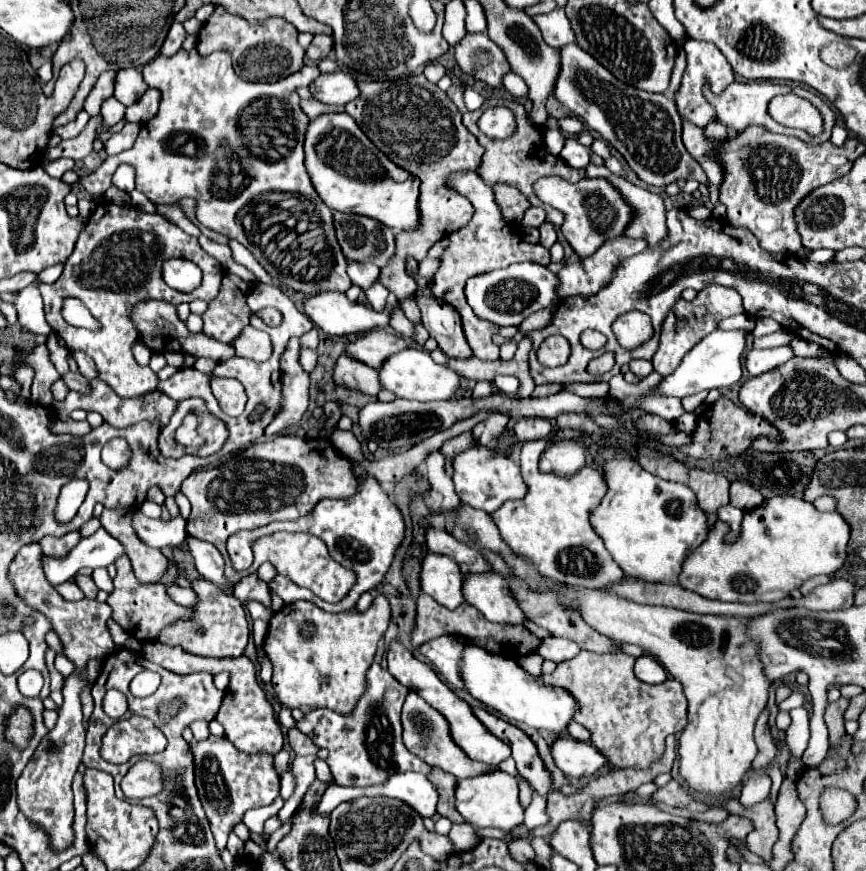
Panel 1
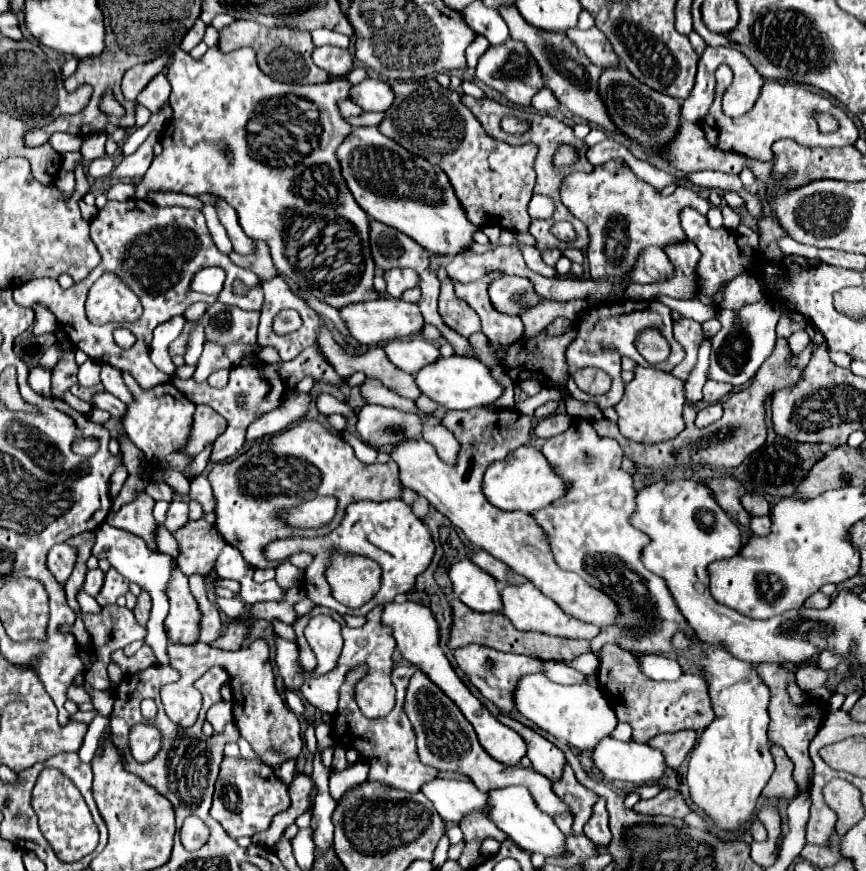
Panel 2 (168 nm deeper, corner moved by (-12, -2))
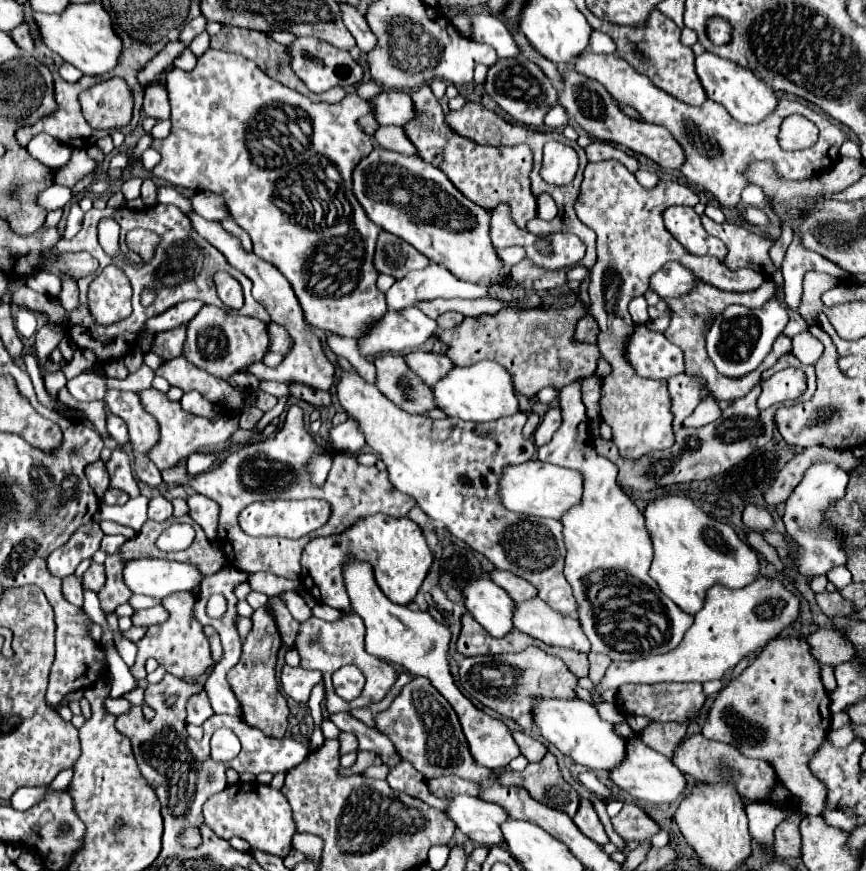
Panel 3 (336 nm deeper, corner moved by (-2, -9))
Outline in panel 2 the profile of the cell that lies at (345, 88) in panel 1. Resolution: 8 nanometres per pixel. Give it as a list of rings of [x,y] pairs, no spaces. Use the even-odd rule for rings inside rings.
[[[364,78],[360,84],[354,84],[350,88],[350,100],[358,104],[364,112],[384,112],[394,100],[392,88],[388,82],[376,80],[376,78]]]

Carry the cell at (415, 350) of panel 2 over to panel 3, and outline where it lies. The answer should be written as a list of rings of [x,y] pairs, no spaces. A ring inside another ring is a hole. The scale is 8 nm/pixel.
[[[414,351],[414,353],[408,353],[404,359],[410,365],[410,369],[416,371],[416,375],[420,375],[428,385],[438,383],[454,369],[452,359],[446,357],[444,353],[436,355],[432,351]]]

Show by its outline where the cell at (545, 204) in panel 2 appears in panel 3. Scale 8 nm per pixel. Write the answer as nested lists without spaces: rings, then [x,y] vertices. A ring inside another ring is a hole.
[[[542,193],[538,197],[538,217],[540,219],[546,219],[546,221],[552,221],[558,213],[558,207],[554,203],[554,199],[548,195],[548,193]]]

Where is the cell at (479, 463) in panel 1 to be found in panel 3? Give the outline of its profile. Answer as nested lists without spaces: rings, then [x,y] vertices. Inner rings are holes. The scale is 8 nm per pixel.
[[[532,459],[530,463],[522,463],[516,467],[506,467],[502,475],[502,503],[510,507],[510,511],[534,517],[560,519],[564,513],[568,513],[574,505],[582,501],[582,491],[584,491],[582,473],[552,463],[542,463],[538,459]]]

